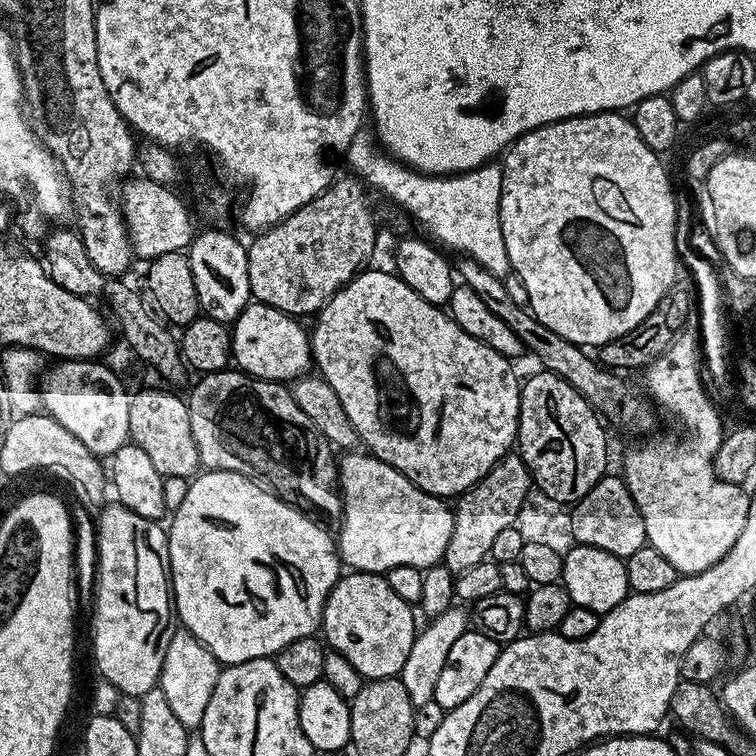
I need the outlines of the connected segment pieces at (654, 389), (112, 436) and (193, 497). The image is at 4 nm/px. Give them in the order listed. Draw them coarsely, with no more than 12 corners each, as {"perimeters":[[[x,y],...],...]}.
{"perimeters":[[[697,329],[647,368],[647,395],[685,428],[622,475],[647,543],[677,573],[722,559],[749,493],[722,482],[724,440]],[[60,360],[42,408],[77,444],[129,443],[129,389],[91,360]],[[204,470],[167,525],[174,612],[221,665],[321,627],[337,541]]]}

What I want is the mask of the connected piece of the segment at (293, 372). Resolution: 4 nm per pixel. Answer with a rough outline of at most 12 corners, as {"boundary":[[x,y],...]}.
{"boundary":[[249,303],[230,328],[235,367],[292,382],[313,363],[295,316]]}

